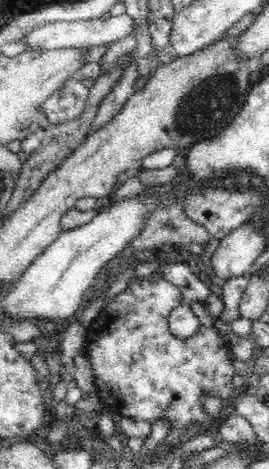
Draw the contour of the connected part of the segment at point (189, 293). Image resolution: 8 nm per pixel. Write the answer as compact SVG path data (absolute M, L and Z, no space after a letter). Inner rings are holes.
M169 263L157 271L164 279L171 281L181 289L182 297L186 303L199 301L205 303L213 291L203 283L194 271L183 263Z

